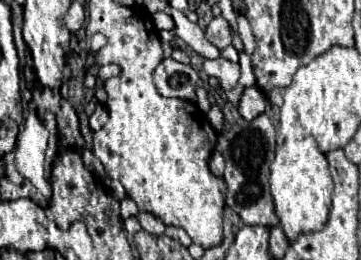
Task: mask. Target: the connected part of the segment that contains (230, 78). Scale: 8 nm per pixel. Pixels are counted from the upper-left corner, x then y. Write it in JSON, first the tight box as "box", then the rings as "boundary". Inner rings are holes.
{"box":[203,57,239,93],"boundary":[[[223,57],[205,59],[203,61],[203,71],[207,73],[207,77],[219,79],[221,91],[225,91],[225,93],[231,91],[239,81],[239,63],[231,63]]]}

